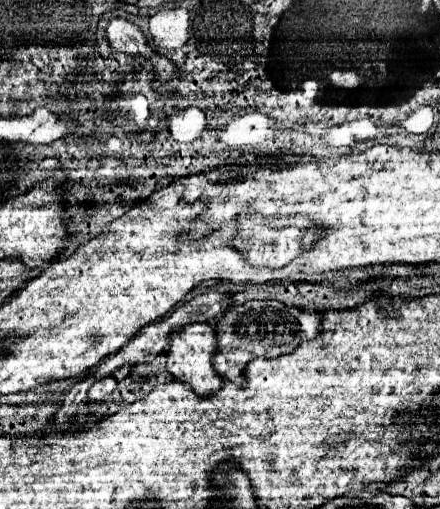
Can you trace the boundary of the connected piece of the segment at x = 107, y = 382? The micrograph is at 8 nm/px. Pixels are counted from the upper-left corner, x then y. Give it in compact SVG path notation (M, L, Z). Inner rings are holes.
M112 375L96 381L96 383L90 387L90 391L88 391L88 403L90 403L90 405L102 403L108 395L112 395L114 389L116 389L116 379L114 379Z

